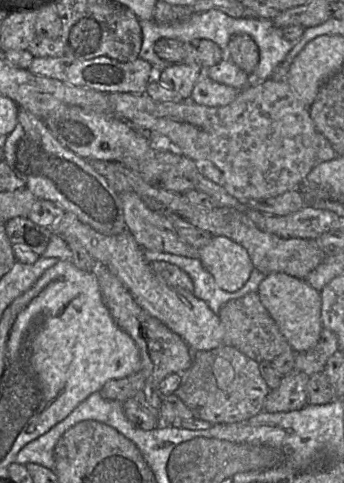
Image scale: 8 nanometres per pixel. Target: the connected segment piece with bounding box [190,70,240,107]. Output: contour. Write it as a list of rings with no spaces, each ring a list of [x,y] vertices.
[[[204,70],[192,90],[190,100],[203,106],[221,107],[230,104],[239,93],[239,90],[231,86],[212,80]]]

